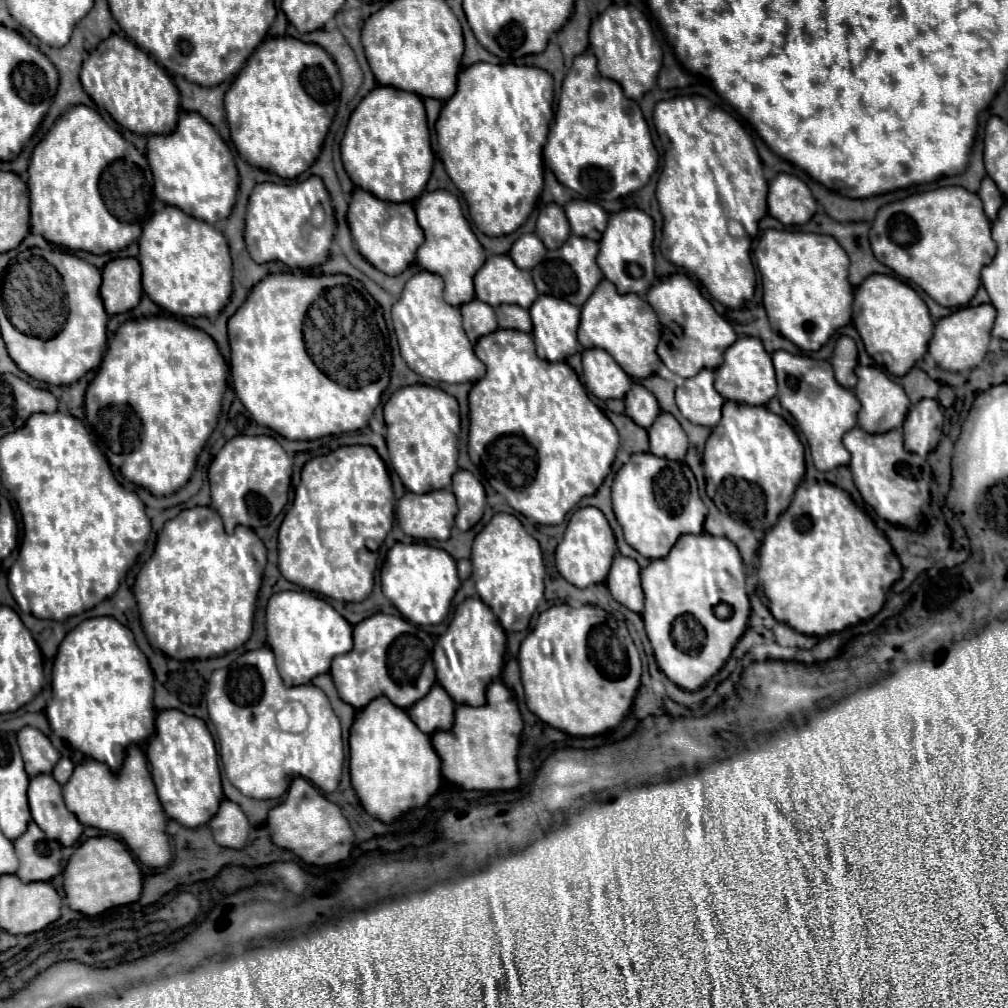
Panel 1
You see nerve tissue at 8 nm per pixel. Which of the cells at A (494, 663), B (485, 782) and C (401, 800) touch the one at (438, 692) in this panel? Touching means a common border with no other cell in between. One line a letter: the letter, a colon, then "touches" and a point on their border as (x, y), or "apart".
A: touches (446, 692)
B: touches (452, 723)
C: touches (416, 724)

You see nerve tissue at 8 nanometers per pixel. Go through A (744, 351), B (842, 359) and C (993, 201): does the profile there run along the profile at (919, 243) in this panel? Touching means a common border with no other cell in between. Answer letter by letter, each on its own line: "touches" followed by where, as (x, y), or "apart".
A: apart
B: apart
C: touches (983, 207)

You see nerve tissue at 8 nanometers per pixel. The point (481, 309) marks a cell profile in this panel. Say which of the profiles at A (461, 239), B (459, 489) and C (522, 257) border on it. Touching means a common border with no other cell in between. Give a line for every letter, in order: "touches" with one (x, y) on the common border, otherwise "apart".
A: touches (466, 302)
B: apart
C: apart

